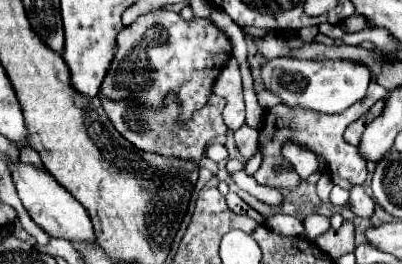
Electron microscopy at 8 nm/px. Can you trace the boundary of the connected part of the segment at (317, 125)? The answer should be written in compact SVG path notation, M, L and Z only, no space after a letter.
M370 83L368 93L362 101L354 103L352 107L348 107L346 111L336 113L336 115L322 115L322 113L314 113L314 111L298 111L298 109L288 109L284 105L276 105L276 107L268 109L264 113L264 121L262 121L262 129L260 129L262 165L256 171L254 179L260 185L294 191L302 183L302 179L298 177L294 167L284 167L284 155L282 155L282 147L290 141L294 141L302 149L324 157L324 161L328 165L328 173L330 173L334 185L340 185L342 189L352 189L354 185L362 185L366 181L366 175L368 175L366 159L360 155L360 149L346 143L342 135L344 135L344 131L350 123L354 123L358 117L362 117L376 101L384 99L384 95L386 95L384 87L378 87L376 83Z

